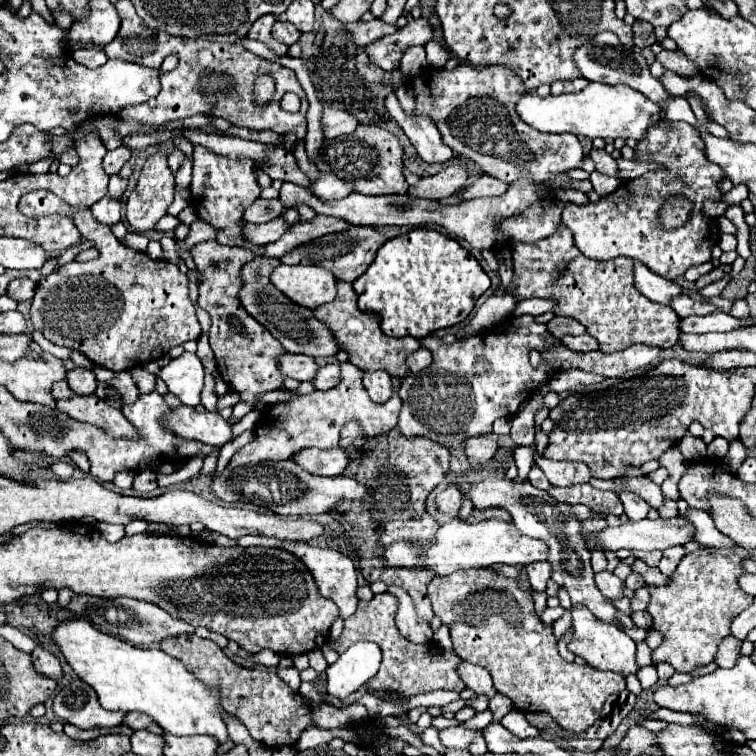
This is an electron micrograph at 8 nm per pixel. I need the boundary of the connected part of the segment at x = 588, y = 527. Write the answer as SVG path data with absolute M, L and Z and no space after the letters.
M594 515L594 517L588 517L586 521L582 521L582 531L584 533L598 533L606 527L606 519L602 515Z

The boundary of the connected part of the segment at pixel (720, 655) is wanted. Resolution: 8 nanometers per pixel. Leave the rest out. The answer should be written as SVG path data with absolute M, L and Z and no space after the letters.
M726 637L726 641L722 639L720 647L718 647L718 653L716 653L716 663L720 667L732 667L736 665L738 657L740 657L740 647L742 647L742 641L736 639L736 637Z

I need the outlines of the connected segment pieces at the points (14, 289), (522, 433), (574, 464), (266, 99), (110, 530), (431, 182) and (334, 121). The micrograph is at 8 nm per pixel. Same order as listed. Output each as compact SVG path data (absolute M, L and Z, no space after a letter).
M14 279L8 285L8 297L12 297L14 301L28 301L34 297L34 289L36 283L30 279Z
M550 391L548 395L532 395L530 399L526 399L518 413L514 415L512 419L512 429L510 429L510 439L516 443L516 445L522 445L522 447L534 447L534 437L532 437L532 429L534 429L534 415L540 407L556 407L560 401L560 397Z
M534 451L534 463L546 473L548 481L558 487L570 487L576 483L588 483L590 469L578 461L550 461Z
M268 75L258 77L254 95L256 95L258 103L270 103L272 101L272 95L274 95L274 81L272 81L272 77L268 77Z
M98 523L98 529L100 533L110 541L110 543L116 543L124 537L124 527L122 525L114 525L114 523Z
M450 165L432 177L420 179L416 185L408 189L410 197L426 197L426 199L444 199L458 193L466 185L466 167Z
M326 107L324 115L322 115L322 125L324 125L324 137L336 139L340 135L354 133L354 129L358 127L358 119L354 119L354 115L346 113L346 111Z

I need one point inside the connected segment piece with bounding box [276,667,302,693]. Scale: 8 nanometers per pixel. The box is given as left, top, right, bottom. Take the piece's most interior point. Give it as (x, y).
(290, 676)

